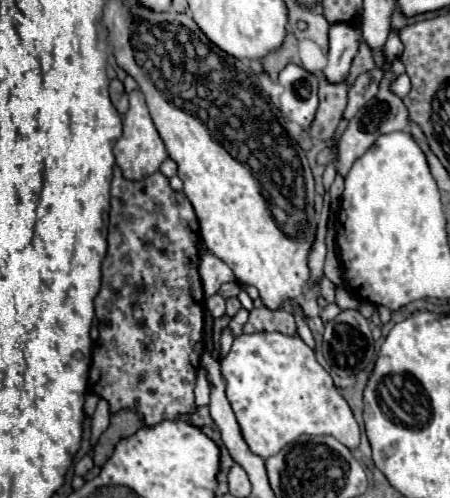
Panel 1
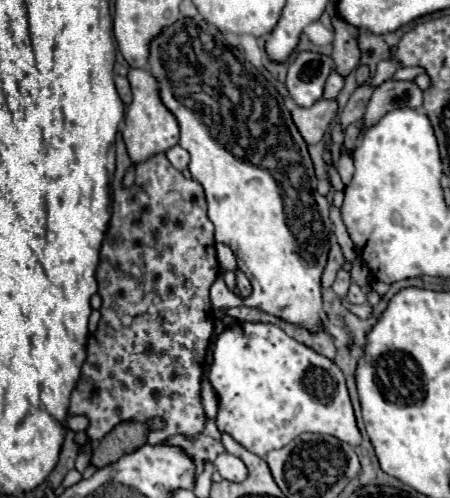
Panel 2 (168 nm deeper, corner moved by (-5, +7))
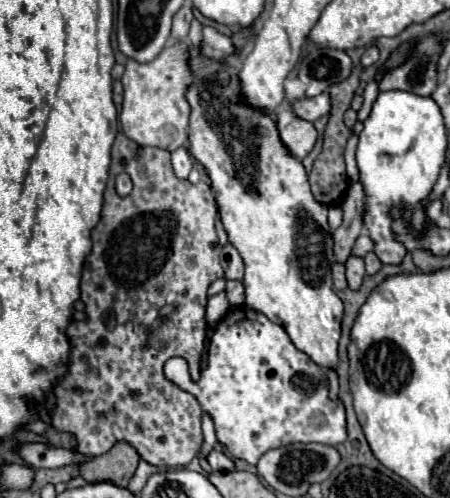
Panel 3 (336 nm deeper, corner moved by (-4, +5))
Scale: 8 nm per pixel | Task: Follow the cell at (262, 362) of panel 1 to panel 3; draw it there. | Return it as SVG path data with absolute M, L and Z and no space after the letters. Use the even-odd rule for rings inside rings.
M247 306L231 308L219 322L215 334L211 336L207 368L201 370L199 382L191 382L187 362L179 357L171 358L165 364L165 374L179 388L191 392L199 400L201 408L209 412L215 424L217 440L235 458L241 458L253 466L267 450L281 448L293 442L321 442L337 446L347 440L345 408L339 398L331 400L329 380L323 368L315 364L307 354L297 350L281 326L273 324L265 314L255 312Z

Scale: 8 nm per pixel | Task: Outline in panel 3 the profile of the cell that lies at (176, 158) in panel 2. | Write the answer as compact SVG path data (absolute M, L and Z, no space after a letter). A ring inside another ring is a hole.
M183 146L171 152L171 162L173 162L173 170L175 170L175 174L179 178L187 178L189 176L189 172L193 168L193 160L191 160L191 156L187 154L187 150Z

